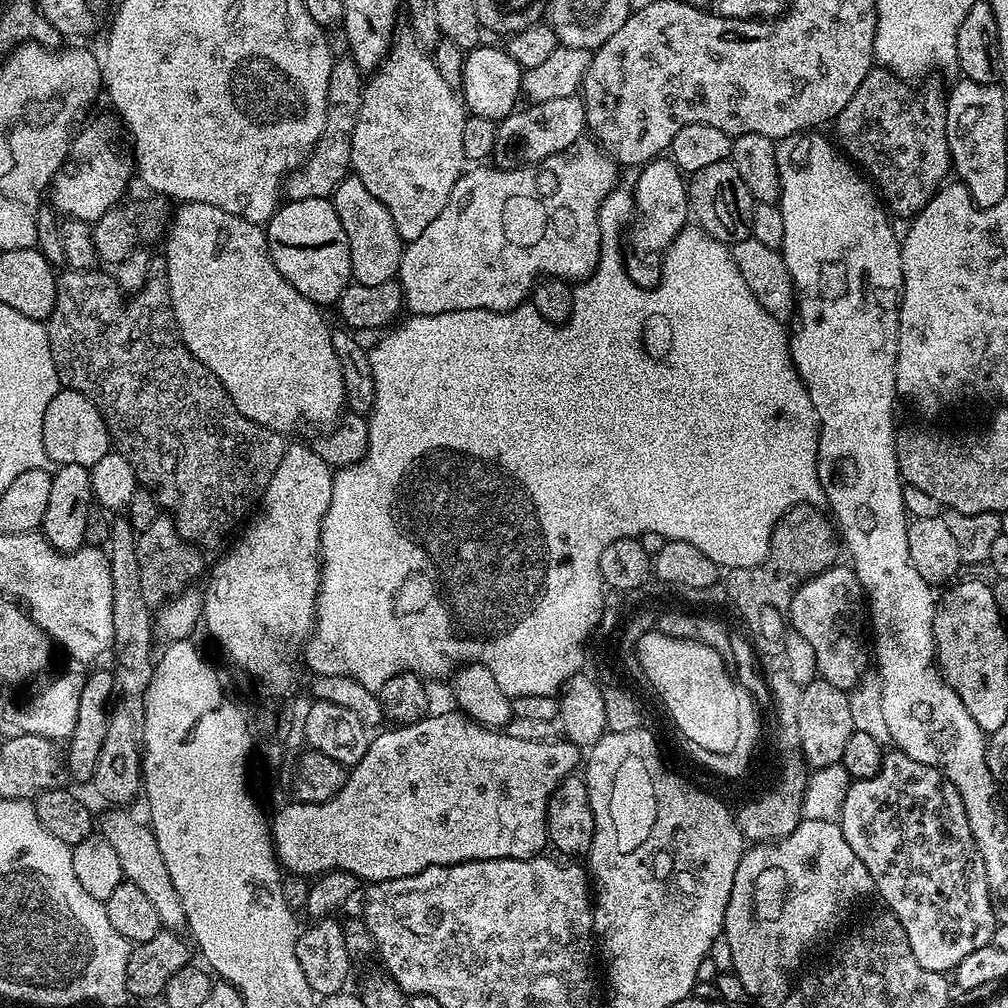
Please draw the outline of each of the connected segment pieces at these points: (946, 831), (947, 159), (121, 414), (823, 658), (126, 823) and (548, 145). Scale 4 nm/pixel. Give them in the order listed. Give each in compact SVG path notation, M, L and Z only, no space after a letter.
M903 754L895 755L885 755L882 770L874 778L849 783L838 823L846 842L850 842L850 850L866 866L875 891L880 891L888 903L887 911L902 922L914 958L927 972L948 974L966 954L992 943L998 921L988 893L986 866L972 838L971 824L956 787L945 780L939 768Z
M873 67L834 121L834 140L843 155L867 173L887 211L905 218L915 216L931 202L952 168L945 97L916 93L908 84L907 79L894 78L883 67Z
M68 270L57 281L56 307L48 315L46 321L48 345L50 346L52 361L56 367L55 379L59 383L61 380L62 383L60 384L65 389L81 392L98 409L102 419L104 419L105 426L108 428L111 447L132 464L137 481L143 487L152 491L152 495L156 497L161 509L171 513L175 519L177 530L180 531L185 540L195 542L195 540L208 540L211 536L220 536L223 532L230 531L248 511L251 513L261 503L264 491L270 486L270 478L274 478L274 470L278 470L278 462L282 462L284 457L286 451L285 437L279 432L273 432L271 428L263 428L258 422L247 420L238 410L238 406L234 406L231 398L220 400L220 389L223 388L222 382L205 364L198 362L198 358L194 358L192 351L184 345L184 339L181 338L180 331L176 329L176 320L171 311L164 310L164 313L154 313L152 325L149 328L144 324L139 324L136 321L135 314L130 309L123 308L120 305L120 296L122 297L120 285L109 273L107 276L106 273L100 271L92 270L83 273L79 277L80 284L74 284L75 273Z
M833 566L824 571L815 573L801 584L792 599L792 611L790 613L791 627L806 638L807 642L816 651L816 670L823 679L830 681L839 690L851 690L857 687L860 676L860 644L856 639L860 636L860 608L862 612L862 592L856 573L851 567Z
M112 810L104 820L102 834L114 846L114 854L118 854L118 866L122 866L125 877L146 898L150 898L154 910L158 914L158 922L165 932L183 933L188 927L186 910L182 910L182 898L178 898L178 890L174 890L174 882L170 878L170 870L166 870L166 862L162 858L162 850L158 850L158 842L151 827L139 824L127 816L127 811Z
M579 95L538 104L531 103L527 107L524 110L517 109L499 123L498 142L495 143L492 156L501 168L539 163L554 153L564 152L569 146L577 143L585 133L587 127L585 104Z

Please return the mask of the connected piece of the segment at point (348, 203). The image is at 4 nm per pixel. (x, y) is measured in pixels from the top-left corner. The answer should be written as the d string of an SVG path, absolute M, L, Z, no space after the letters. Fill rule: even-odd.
M354 174L344 177L330 199L342 222L342 230L346 230L352 280L362 286L382 286L382 282L396 280L405 245L394 226L394 218L390 218L390 210L386 210L386 206L382 206L382 202L378 202L378 198L374 198L374 194L370 194Z

